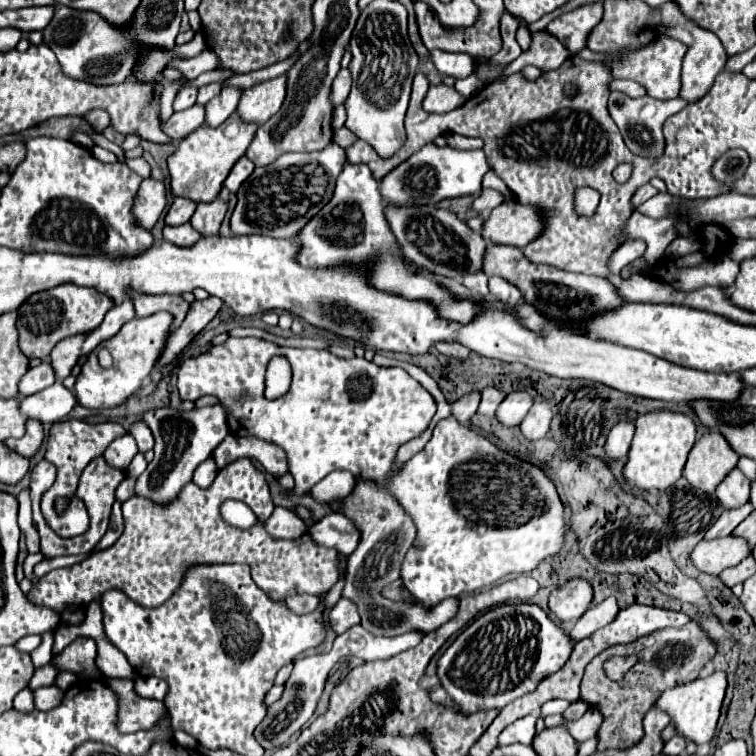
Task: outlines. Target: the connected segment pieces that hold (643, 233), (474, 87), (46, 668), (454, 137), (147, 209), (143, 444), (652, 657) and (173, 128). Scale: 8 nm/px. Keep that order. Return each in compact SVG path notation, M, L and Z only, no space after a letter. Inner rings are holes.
M633 211L629 221L623 225L621 233L625 241L643 239L647 243L645 259L655 265L663 259L665 247L675 239L675 223L677 219L651 219L647 215L641 215L639 211Z
M475 73L469 75L469 77L465 77L465 79L457 79L457 83L455 83L455 91L457 91L459 95L463 95L465 99L469 99L471 95L475 95L475 93L479 91L479 87L483 89L485 83L479 81L479 77L477 77Z
M49 663L49 665L43 665L43 667L35 669L35 675L33 675L29 687L31 687L31 689L37 689L37 687L41 687L41 685L55 685L57 675L59 675L59 669L57 669L57 667L53 667L51 663Z
M445 133L443 137L445 141L449 141L449 147L453 149L481 149L483 147L481 139L473 139L473 137L465 137L457 133Z
M143 179L141 189L137 191L137 197L133 199L133 217L137 225L151 231L157 219L161 217L165 205L167 205L167 197L165 197L163 181Z
M135 421L129 429L129 433L135 437L137 445L139 445L139 451L147 451L147 449L153 449L153 435L151 431L147 429L147 425L143 421Z
M689 623L683 629L661 629L657 633L645 635L627 645L613 645L599 653L587 667L581 681L581 695L579 699L595 705L601 713L603 723L597 731L597 751L605 749L629 749L637 741L641 741L643 733L643 717L657 701L657 697L671 687L689 683L697 679L699 669L715 655L713 641L697 627L697 623ZM623 655L637 655L637 665L633 665L621 681L611 681L605 675L603 663L609 657L623 657Z
M193 105L185 111L173 113L169 121L163 125L163 129L165 129L165 135L169 135L175 143L179 143L183 137L199 129L203 121L205 121L205 109L201 105Z

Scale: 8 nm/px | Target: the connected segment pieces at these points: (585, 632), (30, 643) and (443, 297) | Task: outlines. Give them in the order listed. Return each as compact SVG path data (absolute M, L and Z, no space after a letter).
M607 597L603 603L589 607L583 617L577 621L577 625L571 629L569 637L573 643L581 641L583 637L589 637L591 633L595 633L597 629L605 627L607 623L613 621L613 617L617 615L619 607L617 607L617 599L615 597Z
M25 635L25 637L21 637L21 641L17 641L15 649L25 651L25 653L31 653L39 645L39 641L41 641L39 635Z
M345 163L343 171L337 177L337 187L333 199L301 229L299 241L303 245L299 261L307 267L329 267L335 263L357 263L357 261L373 261L373 269L369 273L371 283L379 291L389 291L403 295L407 299L427 299L431 301L443 319L469 323L475 313L477 305L471 301L459 301L441 289L435 281L417 275L401 257L393 233L385 219L385 205L379 191L377 181L371 169L365 163Z

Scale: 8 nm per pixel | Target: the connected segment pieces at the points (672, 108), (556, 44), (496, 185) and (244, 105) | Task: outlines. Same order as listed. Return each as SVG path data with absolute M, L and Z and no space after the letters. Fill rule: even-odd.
M611 93L609 95L609 113L613 117L613 121L617 123L617 127L621 129L621 135L625 139L625 145L629 147L631 153L637 153L641 157L649 157L649 159L659 159L661 153L665 151L665 137L663 137L663 123L667 117L675 115L677 111L681 111L687 103L683 99L669 99L669 101L659 101L653 99L649 95L633 99L625 93Z
M535 31L531 33L529 49L523 51L521 57L515 59L503 71L503 75L521 71L525 65L537 65L543 73L547 73L551 69L557 69L567 57L569 57L569 51L565 49L565 45L561 45L561 41L557 41L557 37L553 37L547 31Z
M489 171L485 177L483 177L483 189L495 189L495 191L499 191L503 197L505 197L505 201L509 201L511 199L511 191L507 189L507 185L493 173L493 171Z
M285 75L245 89L237 107L237 115L243 121L263 125L265 121L269 121L271 115L279 111L283 99L285 99Z

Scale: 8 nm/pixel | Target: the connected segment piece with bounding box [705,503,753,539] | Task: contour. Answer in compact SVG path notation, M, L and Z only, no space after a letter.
M745 503L741 509L731 509L731 511L723 511L721 517L711 525L711 529L705 533L705 539L719 539L719 537L727 537L731 535L731 531L753 511L753 507L749 503Z

